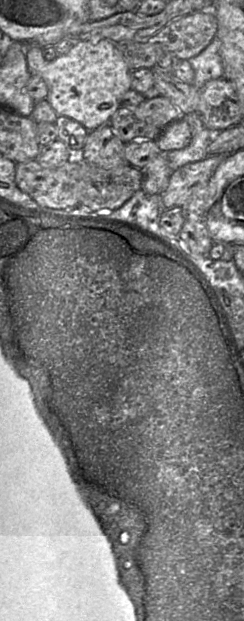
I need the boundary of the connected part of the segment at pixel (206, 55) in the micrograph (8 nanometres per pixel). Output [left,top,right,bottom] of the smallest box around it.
[187,35,224,90]

